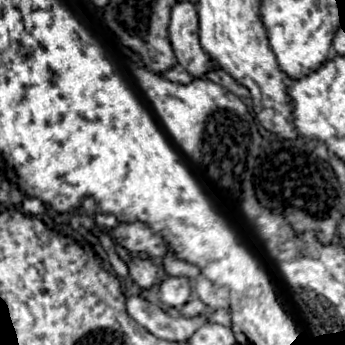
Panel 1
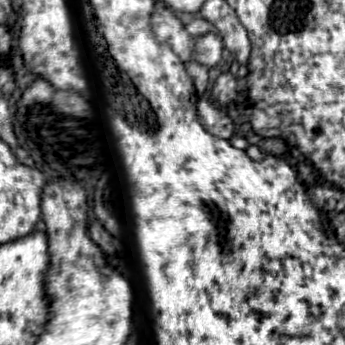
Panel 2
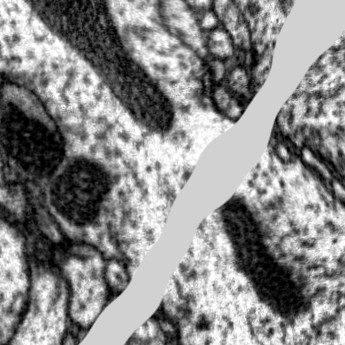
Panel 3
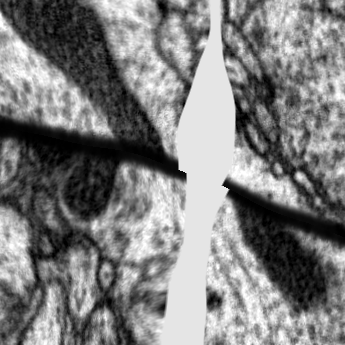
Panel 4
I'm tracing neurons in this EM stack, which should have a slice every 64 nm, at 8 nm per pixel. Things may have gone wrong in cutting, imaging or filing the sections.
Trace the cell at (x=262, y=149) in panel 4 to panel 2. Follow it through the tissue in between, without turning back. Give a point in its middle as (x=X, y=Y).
(x=215, y=122)

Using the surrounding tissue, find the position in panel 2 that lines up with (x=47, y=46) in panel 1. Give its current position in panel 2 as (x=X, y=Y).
(x=257, y=321)

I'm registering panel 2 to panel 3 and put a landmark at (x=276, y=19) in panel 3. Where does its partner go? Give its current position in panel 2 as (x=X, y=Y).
(x=277, y=34)

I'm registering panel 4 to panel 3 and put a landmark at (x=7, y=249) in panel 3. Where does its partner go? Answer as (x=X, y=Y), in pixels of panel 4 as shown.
(x=11, y=245)

